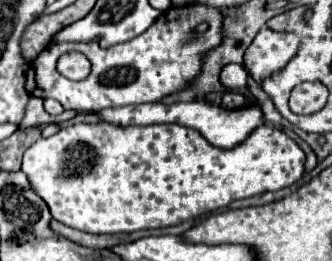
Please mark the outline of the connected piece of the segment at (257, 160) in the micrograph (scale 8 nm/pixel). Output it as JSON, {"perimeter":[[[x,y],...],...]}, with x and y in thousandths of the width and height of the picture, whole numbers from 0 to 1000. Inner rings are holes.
{"perimeter":[[[241,467],[187,490],[151,529],[108,536],[72,582],[60,651],[84,674],[90,720],[145,782],[157,835],[229,881],[343,897],[548,858],[614,812],[681,797],[705,766],[867,720],[916,667],[916,582],[880,529],[813,475],[771,490],[741,544],[717,552],[711,567],[669,575],[627,552],[596,498],[542,475],[349,490],[319,467]]]}

